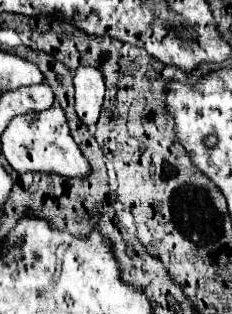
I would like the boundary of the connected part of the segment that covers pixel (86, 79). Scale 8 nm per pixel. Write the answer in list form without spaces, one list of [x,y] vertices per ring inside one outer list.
[[[78,67],[74,71],[74,89],[76,89],[76,113],[78,117],[92,127],[102,109],[104,101],[104,77],[98,69]]]

